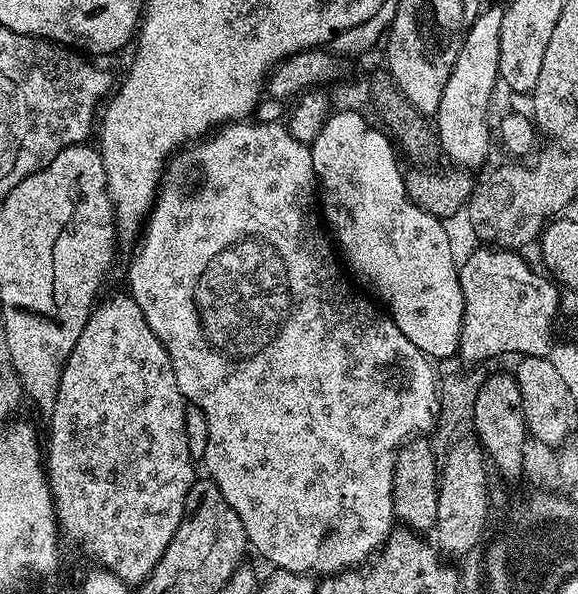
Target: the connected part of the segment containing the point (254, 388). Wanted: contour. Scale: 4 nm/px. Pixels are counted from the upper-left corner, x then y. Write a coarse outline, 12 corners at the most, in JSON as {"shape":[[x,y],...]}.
{"shape":[[310,145],[170,157],[129,295],[284,572],[365,565],[440,380]]}

